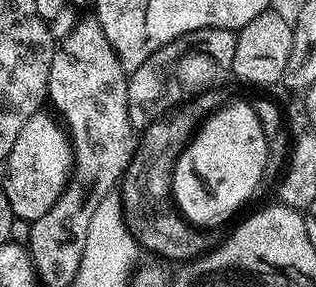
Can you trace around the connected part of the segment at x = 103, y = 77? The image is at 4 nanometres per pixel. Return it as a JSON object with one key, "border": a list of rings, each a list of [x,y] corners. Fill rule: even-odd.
{"border":[[[91,16],[91,19],[79,23],[68,32],[64,42],[62,39],[53,56],[47,97],[50,105],[55,105],[54,113],[61,119],[69,135],[72,159],[78,154],[83,156],[91,152],[93,134],[95,142],[129,142],[127,130],[132,124],[129,120],[129,103],[127,103],[128,77],[128,71],[124,70],[121,60],[115,54],[115,49],[109,44],[98,17]],[[97,136],[101,138],[97,140]]]}

